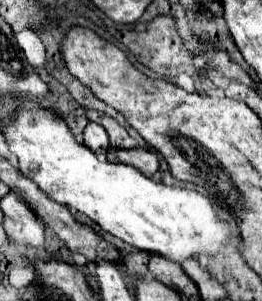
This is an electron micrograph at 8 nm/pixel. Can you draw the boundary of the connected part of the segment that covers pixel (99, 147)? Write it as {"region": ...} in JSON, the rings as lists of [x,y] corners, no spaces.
{"region":[[[95,122],[87,124],[83,138],[85,138],[85,146],[93,152],[107,152],[107,148],[109,148],[109,138],[107,138],[105,128]]]}

